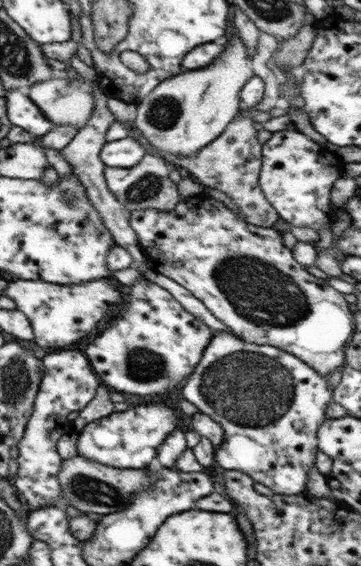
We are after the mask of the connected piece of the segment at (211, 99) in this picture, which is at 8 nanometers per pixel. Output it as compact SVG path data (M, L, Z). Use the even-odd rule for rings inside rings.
M231 17L229 30L222 40L224 51L211 64L196 71L181 70L180 74L161 81L147 97L135 104L134 125L159 151L182 157L196 155L240 112L240 90L253 78L254 72L244 40L232 21Z

